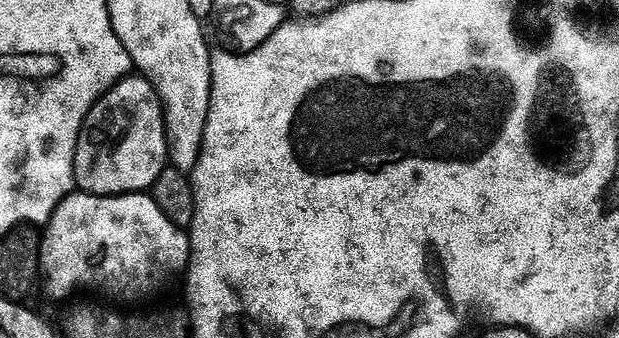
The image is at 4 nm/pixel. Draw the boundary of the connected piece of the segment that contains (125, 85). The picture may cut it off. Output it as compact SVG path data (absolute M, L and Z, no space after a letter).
M139 75L120 81L88 112L76 148L76 185L95 197L151 190L168 160L168 126L156 88Z

